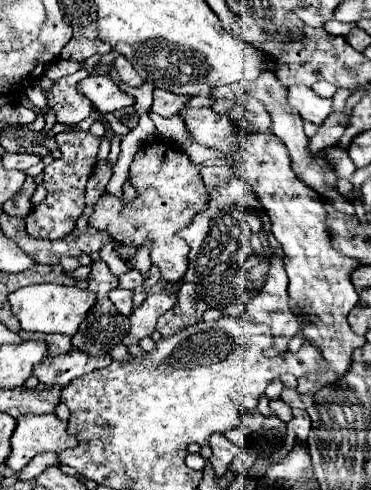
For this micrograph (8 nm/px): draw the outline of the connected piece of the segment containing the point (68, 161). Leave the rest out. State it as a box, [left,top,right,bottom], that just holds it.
[27,130,101,240]

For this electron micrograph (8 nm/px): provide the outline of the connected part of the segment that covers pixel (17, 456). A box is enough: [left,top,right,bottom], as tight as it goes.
[5,414,77,472]

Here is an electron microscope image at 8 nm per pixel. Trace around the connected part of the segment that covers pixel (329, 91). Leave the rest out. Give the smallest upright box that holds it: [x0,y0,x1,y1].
[312,80,337,98]

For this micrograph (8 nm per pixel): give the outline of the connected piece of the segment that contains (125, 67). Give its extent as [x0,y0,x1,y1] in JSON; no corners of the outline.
[113,56,143,86]

